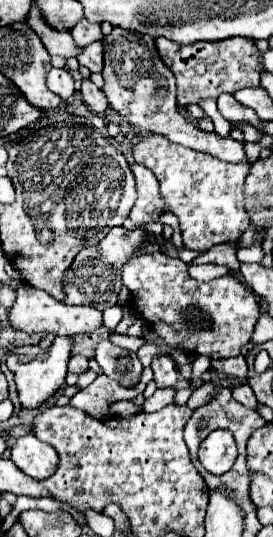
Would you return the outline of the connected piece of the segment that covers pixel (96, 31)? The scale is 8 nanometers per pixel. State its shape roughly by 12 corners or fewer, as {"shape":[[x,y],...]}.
{"shape":[[81,20],[71,36],[81,48],[103,40],[99,24]]}

